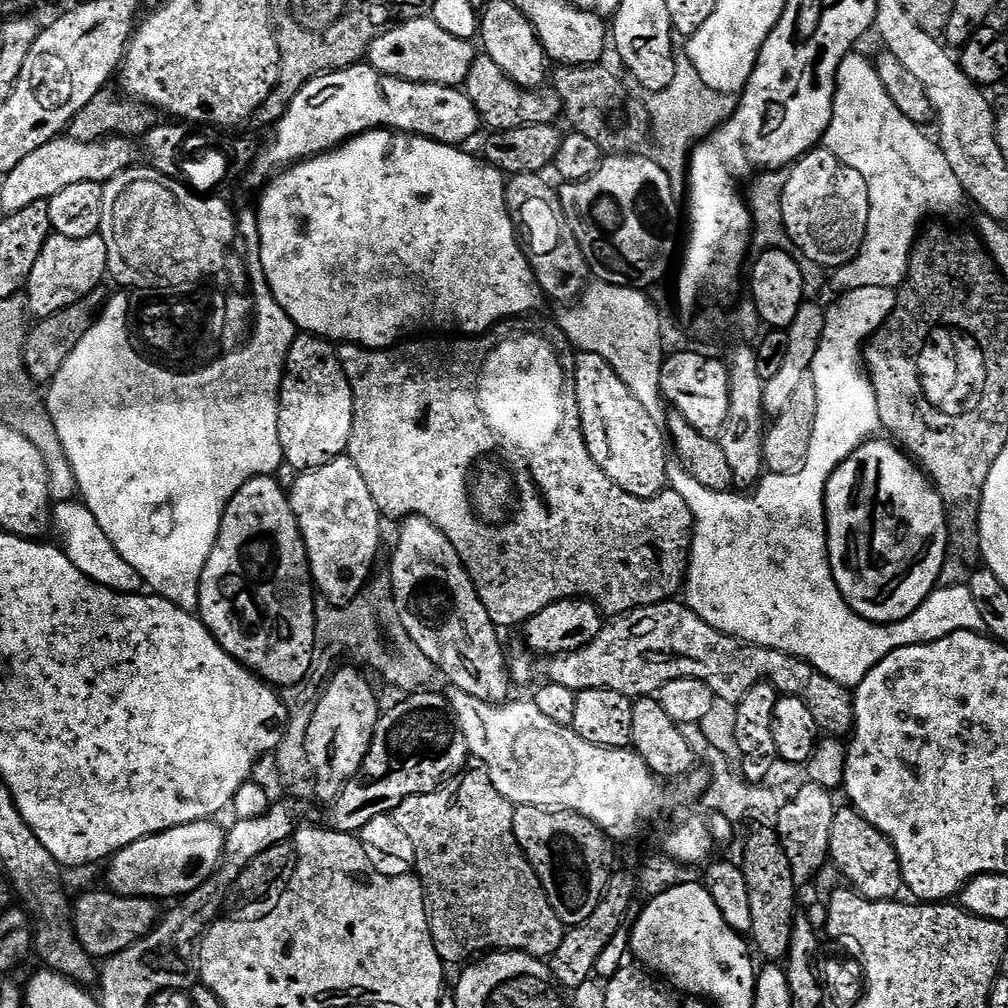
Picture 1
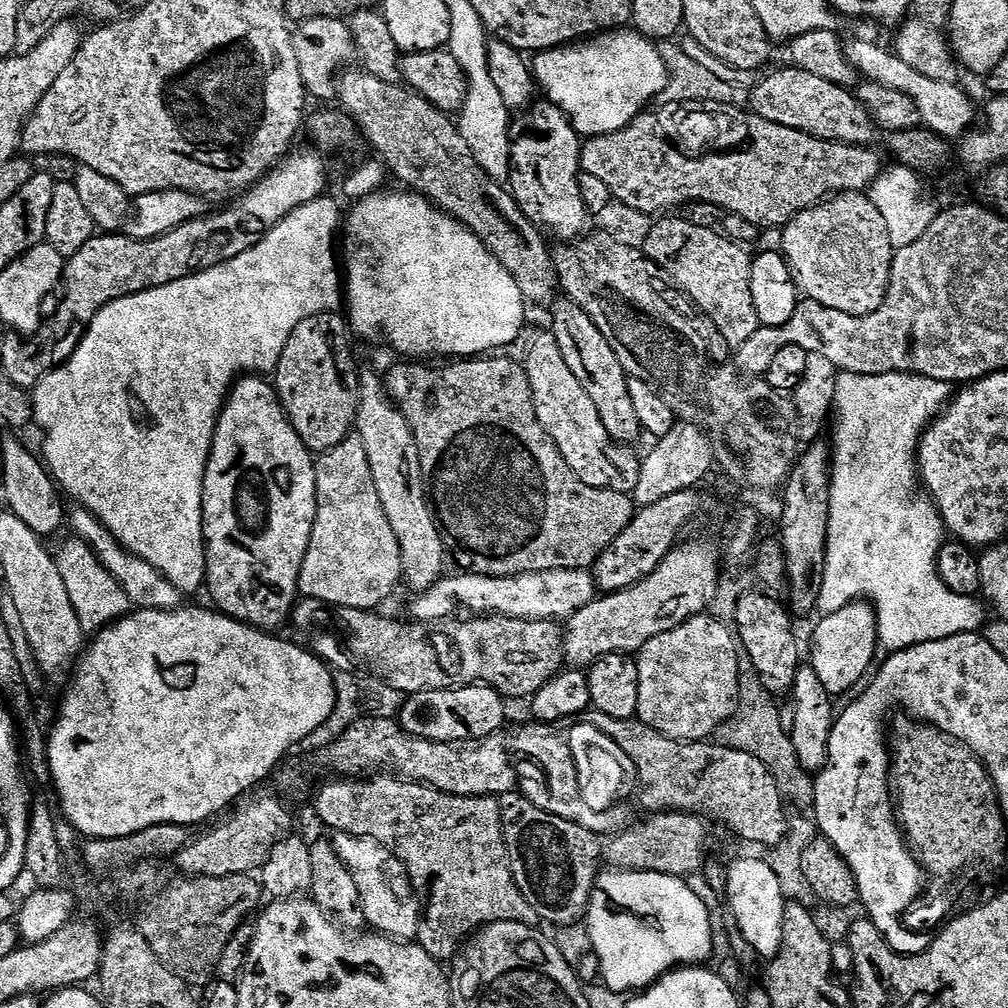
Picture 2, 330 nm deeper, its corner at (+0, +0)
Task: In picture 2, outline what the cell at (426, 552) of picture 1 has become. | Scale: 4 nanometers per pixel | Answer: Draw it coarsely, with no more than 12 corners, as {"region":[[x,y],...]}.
{"region":[[361,371],[354,432],[404,567],[426,592],[446,549],[418,442],[377,373]]}

